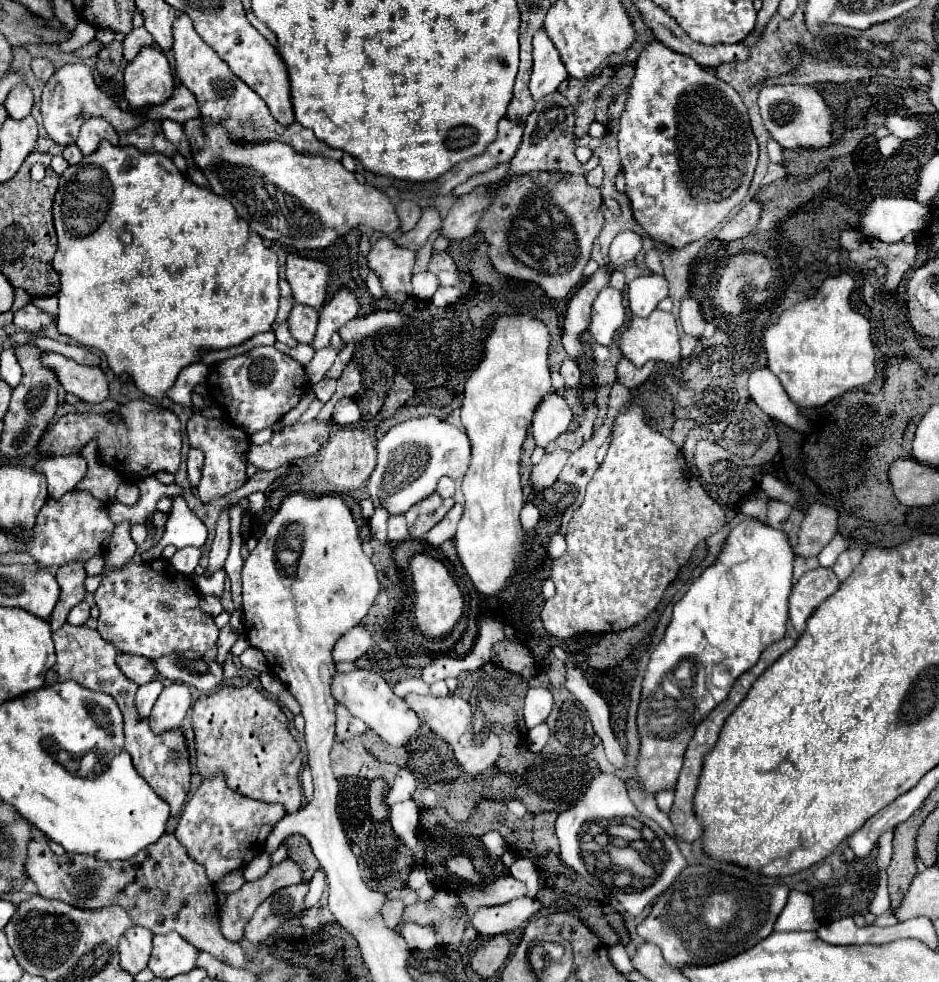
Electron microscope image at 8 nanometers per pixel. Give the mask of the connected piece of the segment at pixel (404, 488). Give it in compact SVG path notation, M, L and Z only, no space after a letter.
M438 417L408 419L392 427L376 443L378 463L366 489L374 507L384 507L390 515L404 515L412 505L436 491L440 477L462 479L470 465L470 441L464 429Z

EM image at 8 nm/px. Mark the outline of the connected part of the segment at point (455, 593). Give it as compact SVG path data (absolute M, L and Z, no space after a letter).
M414 557L410 563L412 577L414 577L414 591L416 591L416 601L414 601L414 627L426 635L426 637L444 637L452 631L452 627L458 623L462 617L462 607L464 599L454 583L452 575L448 569L432 559L432 557Z

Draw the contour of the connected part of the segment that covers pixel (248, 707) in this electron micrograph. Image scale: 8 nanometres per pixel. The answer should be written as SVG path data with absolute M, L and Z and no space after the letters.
M252 683L230 685L202 695L192 707L192 729L196 741L196 767L202 779L224 773L230 789L264 803L280 803L286 813L302 807L302 751L290 735L288 719L278 701Z

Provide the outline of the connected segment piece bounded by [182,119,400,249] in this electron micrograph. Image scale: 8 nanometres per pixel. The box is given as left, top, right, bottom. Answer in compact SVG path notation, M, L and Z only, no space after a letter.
M190 119L184 125L184 133L192 145L192 157L198 169L208 177L210 187L220 197L230 199L238 215L268 241L280 243L292 249L326 249L344 237L350 229L366 225L380 233L394 233L400 227L396 207L392 199L368 183L358 183L354 173L346 171L340 161L328 157L308 157L296 153L290 145L270 141L262 145L240 145L228 141L228 135L220 125L202 125L198 119Z

